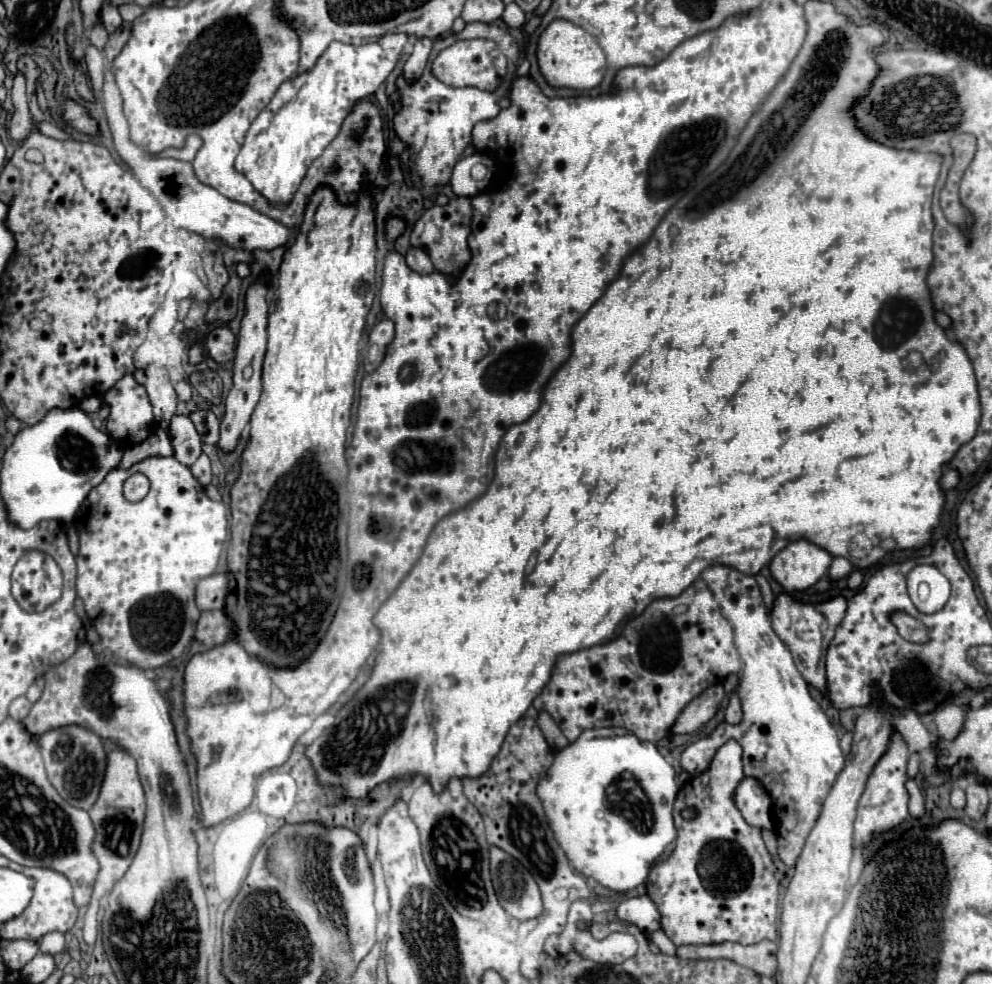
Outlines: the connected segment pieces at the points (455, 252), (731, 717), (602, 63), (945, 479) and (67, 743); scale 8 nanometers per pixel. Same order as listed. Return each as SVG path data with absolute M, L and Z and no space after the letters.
M453 198L447 206L431 206L423 212L423 216L415 222L411 230L411 246L423 248L429 258L433 260L433 266L437 272L457 278L459 272L469 262L469 220L471 220L471 202L469 198Z
M731 694L729 698L729 706L725 708L725 720L729 724L739 724L743 718L743 712L741 712L741 704L739 704L739 698L737 694Z
M553 20L543 30L537 42L537 64L543 78L553 88L573 88L573 90L591 90L599 86L607 70L607 60L597 38L593 38L593 34L589 34L587 30L569 20Z
M945 468L943 470L943 476L941 476L941 488L943 490L951 490L951 488L955 488L957 486L957 482L959 482L959 474L957 474L957 470L953 470L953 468Z
M63 726L45 732L39 738L39 750L43 754L47 778L53 784L53 788L59 792L59 796L75 808L91 810L91 806L97 800L107 764L107 752L103 748L101 738L81 726Z

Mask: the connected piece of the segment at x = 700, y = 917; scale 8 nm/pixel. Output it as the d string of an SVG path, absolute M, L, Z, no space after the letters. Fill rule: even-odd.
M735 740L723 744L709 770L699 776L693 776L677 794L673 818L677 826L675 848L669 858L657 862L653 866L645 888L647 896L655 902L661 912L661 928L673 940L673 944L721 944L721 942L737 942L743 946L757 944L761 940L777 940L777 920L779 920L779 882L775 880L775 864L769 858L765 842L761 838L761 830L747 826L741 812L733 802L735 788L743 778L741 764L741 746ZM687 806L695 806L697 816L693 820L683 820L681 810Z

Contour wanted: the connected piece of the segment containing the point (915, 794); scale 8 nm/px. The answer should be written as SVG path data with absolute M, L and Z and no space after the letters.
M907 780L907 790L909 790L909 812L913 820L923 818L923 796L919 792L919 786L915 780Z

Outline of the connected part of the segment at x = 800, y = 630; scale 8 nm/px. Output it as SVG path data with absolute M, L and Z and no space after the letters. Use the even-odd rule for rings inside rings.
M787 594L777 596L775 608L773 608L773 614L771 614L773 630L777 632L777 636L785 642L785 646L787 646L789 652L793 654L793 660L795 660L795 664L797 664L797 670L803 674L803 678L807 680L808 684L819 688L819 691L825 693L827 679L824 659L826 654L821 654L821 640L823 640L823 646L827 647L835 635L837 626L833 626L833 630L831 630L831 628L827 628L827 626L829 626L827 620L821 625L823 620L825 620L823 614L819 614L819 612L815 610L815 606L811 606L811 604L799 604L797 600L793 600L793 598L787 596Z

